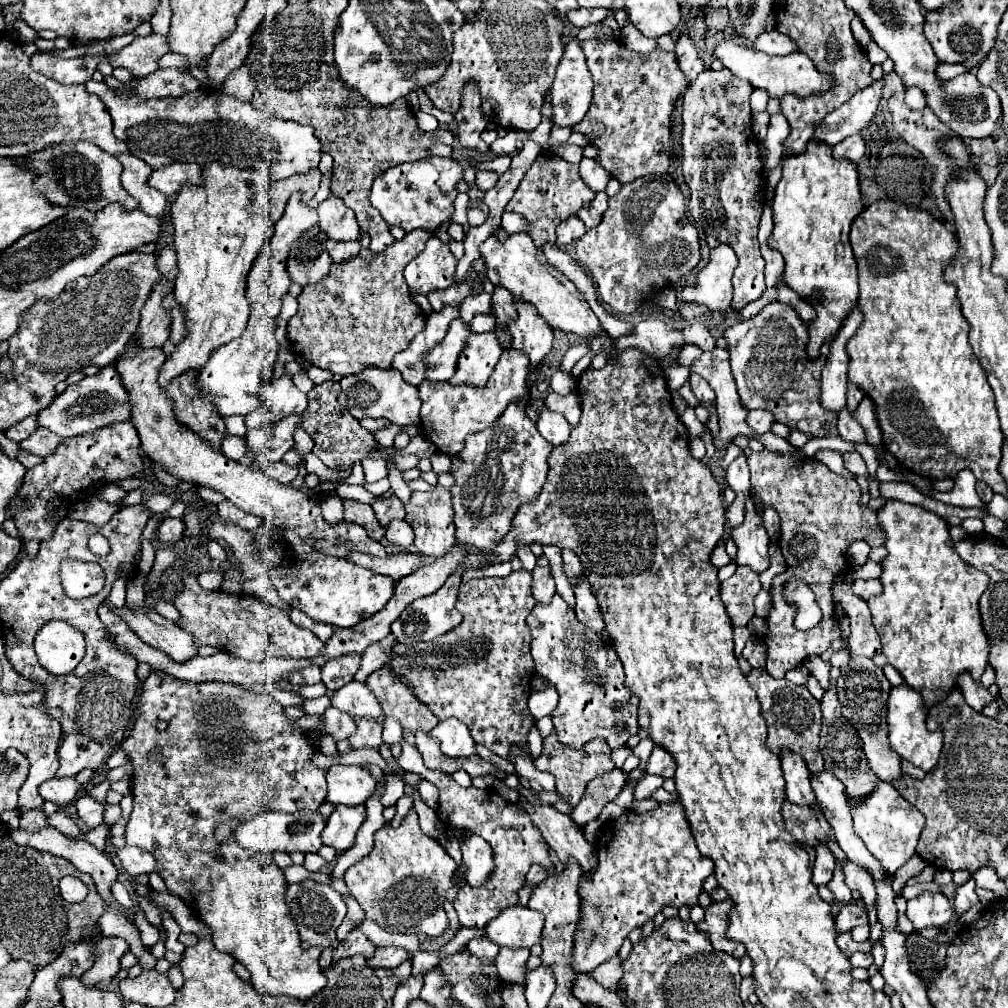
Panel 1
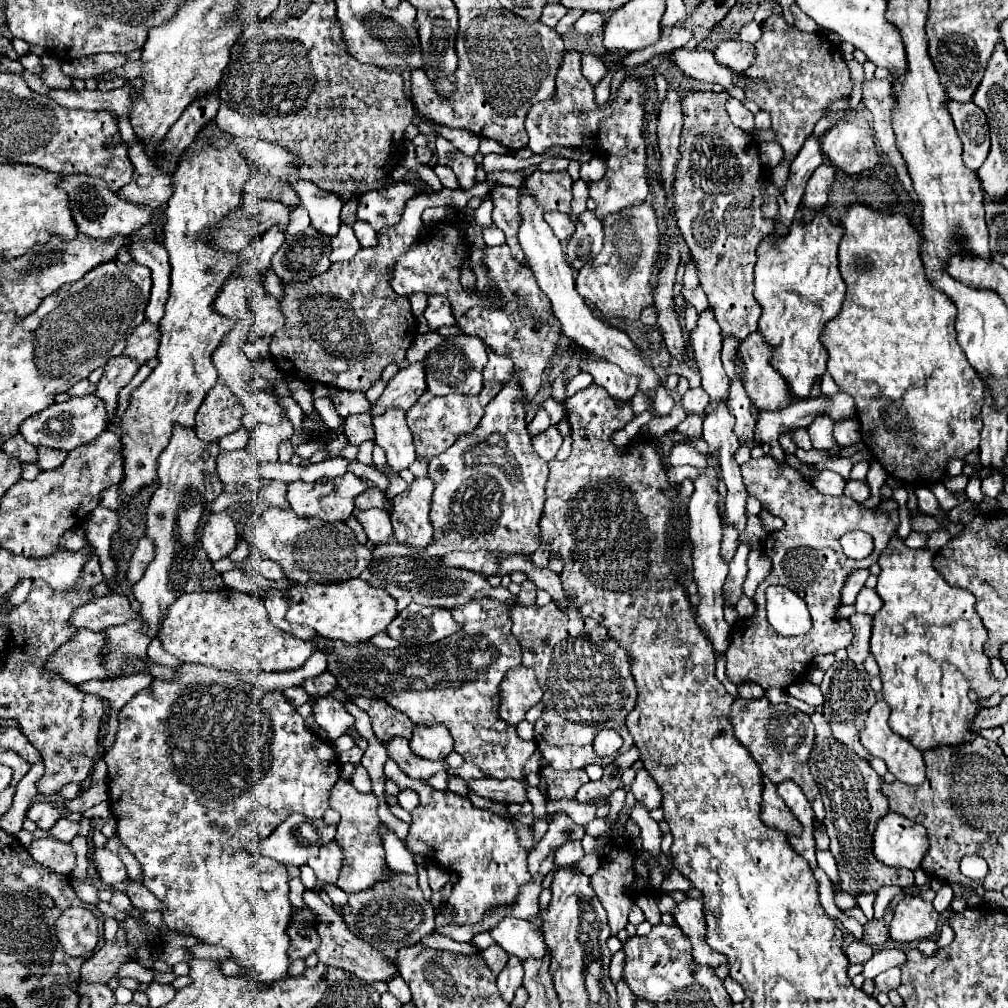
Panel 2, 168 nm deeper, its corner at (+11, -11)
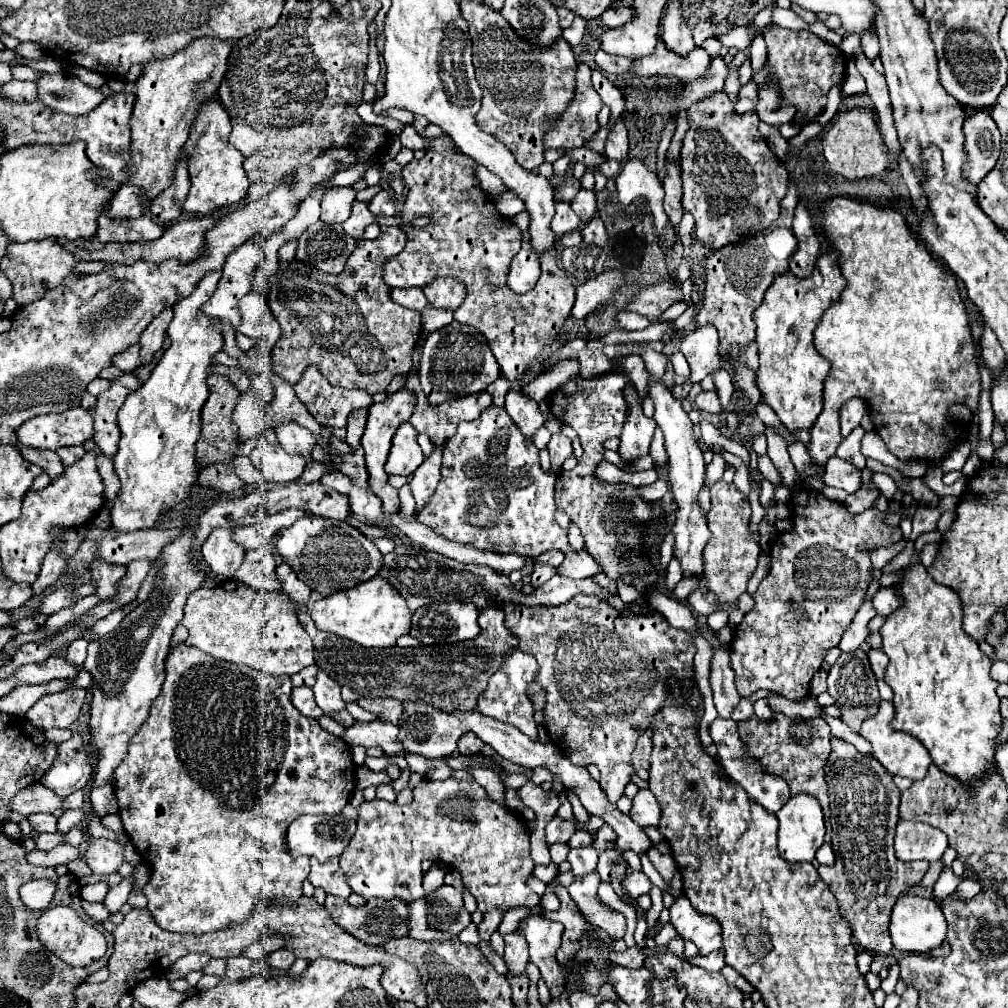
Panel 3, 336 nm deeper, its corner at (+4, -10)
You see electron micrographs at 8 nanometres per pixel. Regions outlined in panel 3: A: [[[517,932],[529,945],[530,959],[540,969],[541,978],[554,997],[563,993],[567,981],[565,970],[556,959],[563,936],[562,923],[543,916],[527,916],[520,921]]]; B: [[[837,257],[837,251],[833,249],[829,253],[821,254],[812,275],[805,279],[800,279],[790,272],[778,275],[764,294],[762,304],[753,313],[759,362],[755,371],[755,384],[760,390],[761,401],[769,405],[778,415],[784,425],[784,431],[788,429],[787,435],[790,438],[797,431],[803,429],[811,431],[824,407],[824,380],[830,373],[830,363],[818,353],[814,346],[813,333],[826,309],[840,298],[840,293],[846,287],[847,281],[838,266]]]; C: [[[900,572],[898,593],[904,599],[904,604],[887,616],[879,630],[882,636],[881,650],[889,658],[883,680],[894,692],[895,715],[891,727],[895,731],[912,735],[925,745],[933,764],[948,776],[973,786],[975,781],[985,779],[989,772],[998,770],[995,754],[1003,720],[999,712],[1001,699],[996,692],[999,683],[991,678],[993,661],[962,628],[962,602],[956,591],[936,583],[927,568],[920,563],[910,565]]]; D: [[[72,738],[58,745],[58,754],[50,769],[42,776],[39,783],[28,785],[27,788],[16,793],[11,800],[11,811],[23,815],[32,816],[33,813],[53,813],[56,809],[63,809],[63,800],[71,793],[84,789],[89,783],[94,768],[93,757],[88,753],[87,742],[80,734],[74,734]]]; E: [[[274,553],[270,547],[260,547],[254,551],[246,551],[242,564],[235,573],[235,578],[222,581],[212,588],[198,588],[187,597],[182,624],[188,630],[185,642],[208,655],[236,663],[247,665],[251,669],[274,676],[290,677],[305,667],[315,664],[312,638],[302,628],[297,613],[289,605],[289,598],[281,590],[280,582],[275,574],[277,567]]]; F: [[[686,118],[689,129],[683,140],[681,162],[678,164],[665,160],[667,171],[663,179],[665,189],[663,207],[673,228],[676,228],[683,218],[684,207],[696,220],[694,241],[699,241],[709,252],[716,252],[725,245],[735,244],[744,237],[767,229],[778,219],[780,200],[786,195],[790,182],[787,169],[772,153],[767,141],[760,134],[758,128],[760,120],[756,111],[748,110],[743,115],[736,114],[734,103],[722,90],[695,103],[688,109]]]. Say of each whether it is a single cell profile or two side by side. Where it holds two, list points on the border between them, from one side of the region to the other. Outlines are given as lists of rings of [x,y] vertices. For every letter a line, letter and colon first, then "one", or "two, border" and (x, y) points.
A: one
B: one
C: one
D: two, border (39, 782), (51, 790), (63, 799)
E: two, border (235, 579), (259, 589), (280, 590)
F: two, border (679, 164), (682, 184), (681, 204), (683, 206)

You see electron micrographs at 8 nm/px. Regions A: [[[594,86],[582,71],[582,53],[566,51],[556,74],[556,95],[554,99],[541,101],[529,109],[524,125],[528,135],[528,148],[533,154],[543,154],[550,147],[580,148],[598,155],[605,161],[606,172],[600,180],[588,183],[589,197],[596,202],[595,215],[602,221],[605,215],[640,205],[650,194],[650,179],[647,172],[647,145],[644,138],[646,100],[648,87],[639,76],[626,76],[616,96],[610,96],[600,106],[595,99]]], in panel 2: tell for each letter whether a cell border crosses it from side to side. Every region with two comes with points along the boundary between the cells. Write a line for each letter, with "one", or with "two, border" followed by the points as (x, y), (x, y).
A: one

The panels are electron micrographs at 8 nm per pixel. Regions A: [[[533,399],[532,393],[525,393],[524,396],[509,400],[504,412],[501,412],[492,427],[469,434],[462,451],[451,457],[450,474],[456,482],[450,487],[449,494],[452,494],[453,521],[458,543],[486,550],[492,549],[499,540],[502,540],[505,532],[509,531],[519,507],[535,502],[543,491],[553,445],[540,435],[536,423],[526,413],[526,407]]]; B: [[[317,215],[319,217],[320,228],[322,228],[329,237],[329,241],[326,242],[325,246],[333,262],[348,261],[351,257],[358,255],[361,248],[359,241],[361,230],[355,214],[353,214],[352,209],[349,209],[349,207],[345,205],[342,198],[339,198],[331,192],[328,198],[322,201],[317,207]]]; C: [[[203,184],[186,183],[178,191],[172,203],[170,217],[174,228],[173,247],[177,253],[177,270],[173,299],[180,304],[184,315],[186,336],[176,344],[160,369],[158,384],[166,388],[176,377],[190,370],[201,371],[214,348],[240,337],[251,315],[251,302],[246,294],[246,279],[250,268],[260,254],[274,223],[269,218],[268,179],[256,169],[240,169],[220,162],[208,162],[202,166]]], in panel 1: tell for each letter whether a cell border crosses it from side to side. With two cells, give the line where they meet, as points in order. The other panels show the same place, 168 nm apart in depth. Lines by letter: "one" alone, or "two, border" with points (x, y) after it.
A: one
B: two, border (358, 239), (343, 240), (329, 240)
C: one

